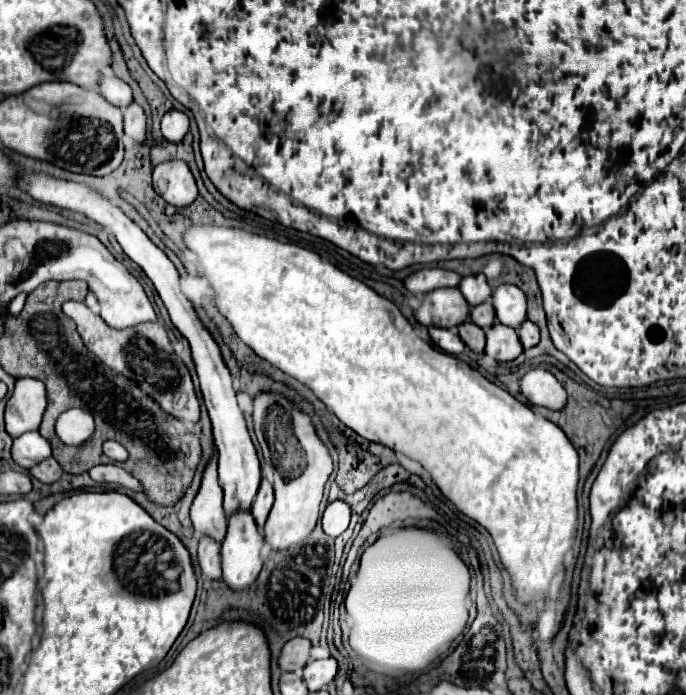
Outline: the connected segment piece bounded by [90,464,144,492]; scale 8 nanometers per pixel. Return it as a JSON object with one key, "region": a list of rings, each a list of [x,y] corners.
{"region":[[[106,464],[106,466],[94,466],[90,470],[90,478],[98,484],[106,482],[106,484],[120,484],[128,490],[134,490],[134,492],[144,492],[142,484],[132,476],[128,474],[124,468],[120,466],[114,466],[114,464]]]}

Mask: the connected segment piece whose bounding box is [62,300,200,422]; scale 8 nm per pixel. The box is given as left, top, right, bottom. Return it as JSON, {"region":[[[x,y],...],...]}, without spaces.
{"region":[[[68,300],[62,304],[62,310],[66,316],[70,316],[76,322],[78,332],[84,344],[90,348],[90,352],[94,352],[108,368],[134,380],[148,396],[152,396],[174,418],[184,422],[198,420],[200,404],[192,386],[190,372],[184,366],[184,362],[174,354],[168,334],[160,322],[142,322],[134,328],[114,330],[98,314],[92,314],[92,310],[84,302]]]}

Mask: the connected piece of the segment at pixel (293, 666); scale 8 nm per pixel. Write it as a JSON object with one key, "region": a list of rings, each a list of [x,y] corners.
{"region":[[[294,638],[294,640],[286,642],[286,646],[282,648],[282,654],[280,654],[280,668],[284,672],[302,670],[308,664],[310,648],[312,648],[312,642],[306,638]]]}

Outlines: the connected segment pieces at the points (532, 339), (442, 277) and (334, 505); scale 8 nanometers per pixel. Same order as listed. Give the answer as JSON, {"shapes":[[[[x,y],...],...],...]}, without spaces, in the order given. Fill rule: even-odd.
{"shapes":[[[[526,320],[526,322],[520,326],[518,336],[520,336],[524,348],[528,350],[528,348],[532,348],[532,346],[536,346],[536,344],[540,342],[540,328],[538,328],[534,322]]],[[[422,268],[420,272],[414,272],[412,276],[408,276],[404,286],[412,294],[428,294],[438,288],[456,288],[460,284],[460,280],[462,280],[462,276],[452,270]]],[[[334,500],[326,506],[322,516],[322,528],[328,536],[332,538],[340,536],[348,528],[348,522],[350,522],[350,506],[346,502]]]]}

